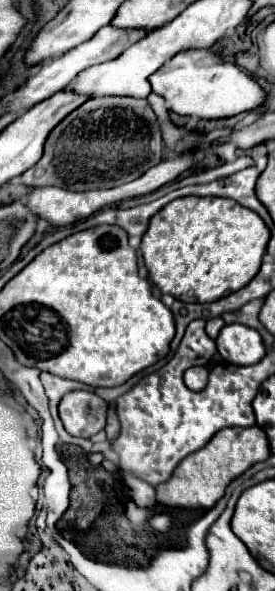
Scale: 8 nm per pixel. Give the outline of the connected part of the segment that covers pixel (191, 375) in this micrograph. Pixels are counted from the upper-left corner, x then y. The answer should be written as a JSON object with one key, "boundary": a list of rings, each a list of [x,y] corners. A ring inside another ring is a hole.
{"boundary":[[[191,367],[185,371],[185,385],[193,391],[199,391],[207,385],[207,375],[209,371],[205,367]]]}

